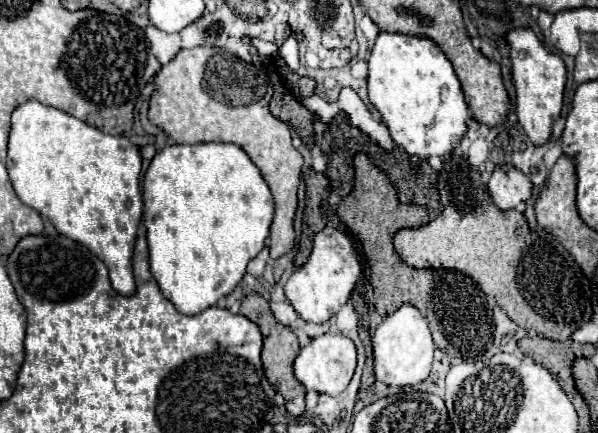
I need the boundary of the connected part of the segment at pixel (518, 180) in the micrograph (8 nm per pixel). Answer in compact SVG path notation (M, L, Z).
M502 164L492 172L488 192L500 210L510 210L532 196L532 182L522 170L514 168L512 164Z

